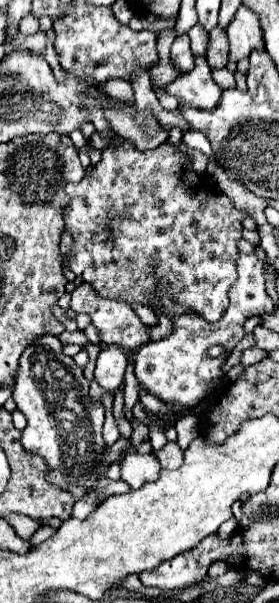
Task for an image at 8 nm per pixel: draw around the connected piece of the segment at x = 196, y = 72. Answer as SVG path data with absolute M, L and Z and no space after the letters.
M196 57L196 67L188 73L182 73L176 81L166 85L164 91L184 99L196 109L212 111L212 107L216 107L216 103L220 101L222 89L214 83L208 61L202 57Z

